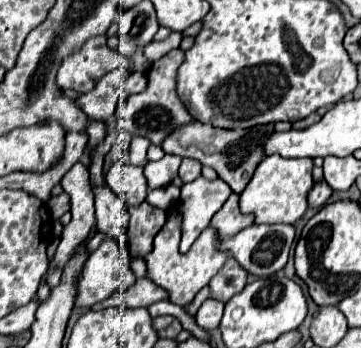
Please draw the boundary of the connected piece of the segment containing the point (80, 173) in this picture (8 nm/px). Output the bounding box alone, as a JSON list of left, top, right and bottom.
[52,163,96,269]

